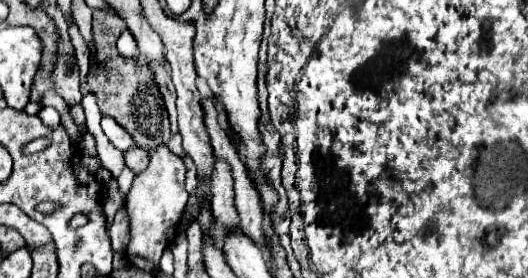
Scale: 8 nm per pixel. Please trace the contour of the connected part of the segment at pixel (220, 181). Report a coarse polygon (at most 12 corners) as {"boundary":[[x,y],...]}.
{"boundary":[[216,160],[212,206],[216,222],[234,230],[240,216],[234,206],[232,170]]}

